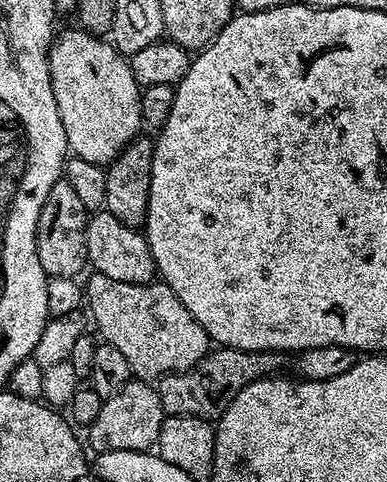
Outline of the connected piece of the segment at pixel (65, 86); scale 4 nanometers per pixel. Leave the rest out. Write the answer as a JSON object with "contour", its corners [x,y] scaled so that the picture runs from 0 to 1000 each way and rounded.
{"contour":[[[214,60],[171,64],[137,83],[124,108],[134,193],[165,259],[171,303],[199,328],[240,338],[282,340],[359,278],[370,261],[362,234],[362,183],[336,141],[328,116],[297,102],[292,87],[233,73]]]}

